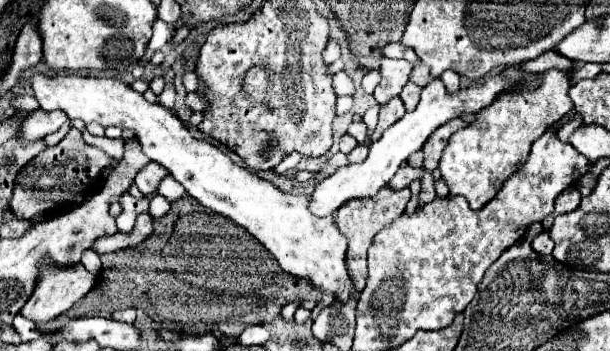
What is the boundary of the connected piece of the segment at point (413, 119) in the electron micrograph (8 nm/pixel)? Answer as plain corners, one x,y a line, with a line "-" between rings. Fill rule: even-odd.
496,73
488,79
484,79
482,83
476,83
476,85
470,85
466,89
460,89
458,93
448,93
444,83
440,79
434,79
432,83
428,83
424,89
422,89
422,95
420,95
420,103
414,111
408,111
400,121
396,121
392,127
388,127
384,131
384,135
370,143
368,149
368,159
360,165
348,165
348,167
340,167
336,169
336,173
332,173
330,177
322,179
312,197
310,197
310,211
314,215
320,215
320,217
326,217
326,215
332,215
336,209
340,209
346,201
350,199
366,199
366,197
374,197
378,193
378,189
382,189
398,171
398,167
414,153
418,151
424,141
430,137
432,131
436,131
440,125
448,123
450,119
456,119
456,117
462,117
466,113
478,113
482,111
484,107
488,107
498,95
510,91
514,87
512,79
508,79
504,73

